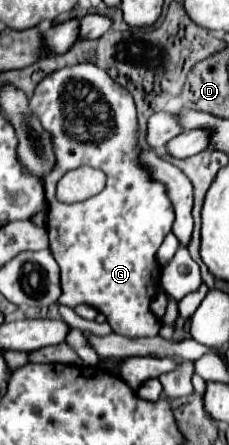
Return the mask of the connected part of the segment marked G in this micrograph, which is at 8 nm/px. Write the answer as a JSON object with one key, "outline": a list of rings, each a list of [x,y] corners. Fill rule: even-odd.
{"outline":[[[74,64],[62,70],[56,70],[40,80],[30,98],[30,110],[40,120],[42,128],[52,138],[52,148],[56,156],[54,168],[44,174],[42,184],[46,190],[46,214],[48,214],[48,236],[50,236],[50,252],[62,270],[62,296],[60,304],[78,306],[90,304],[98,312],[108,318],[112,330],[120,336],[128,338],[144,338],[158,334],[162,322],[154,318],[150,310],[150,302],[156,294],[156,270],[160,278],[160,266],[156,268],[156,252],[172,230],[174,222],[174,204],[168,196],[168,190],[162,182],[152,178],[152,170],[140,160],[138,148],[138,118],[136,104],[132,94],[114,82],[102,68],[94,64]],[[80,166],[92,166],[106,174],[106,188],[92,196],[90,200],[64,204],[56,200],[56,184],[58,180]]]}

